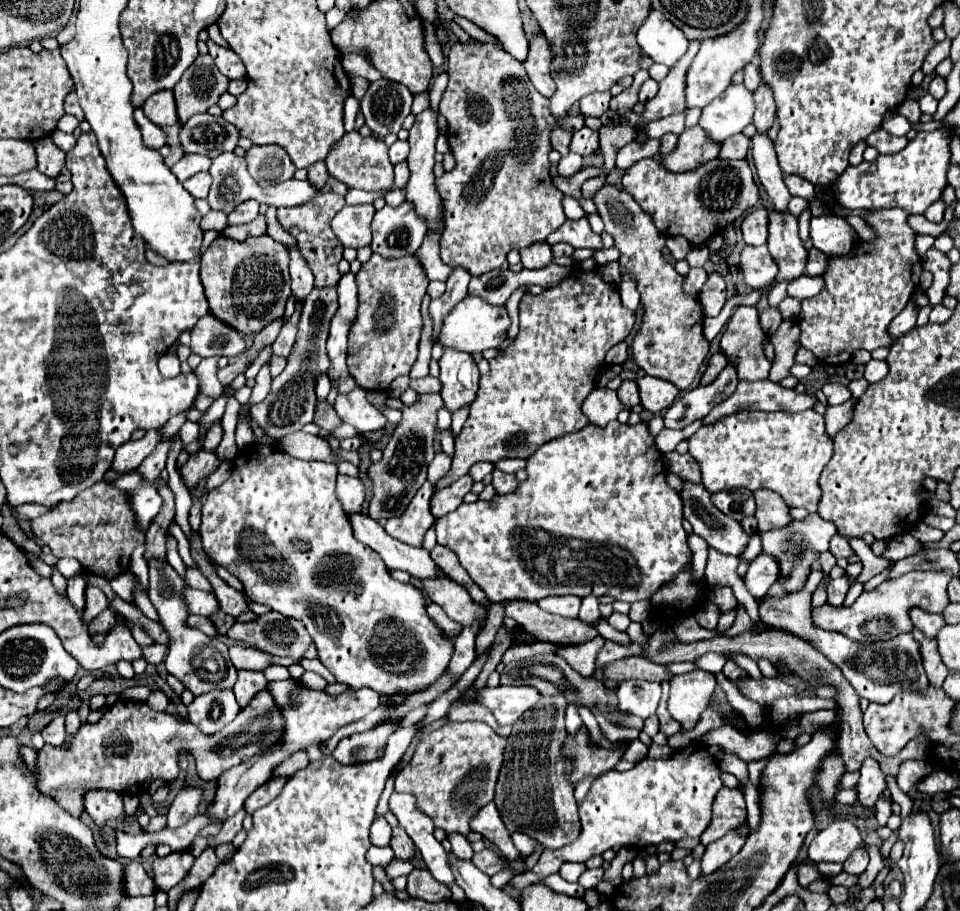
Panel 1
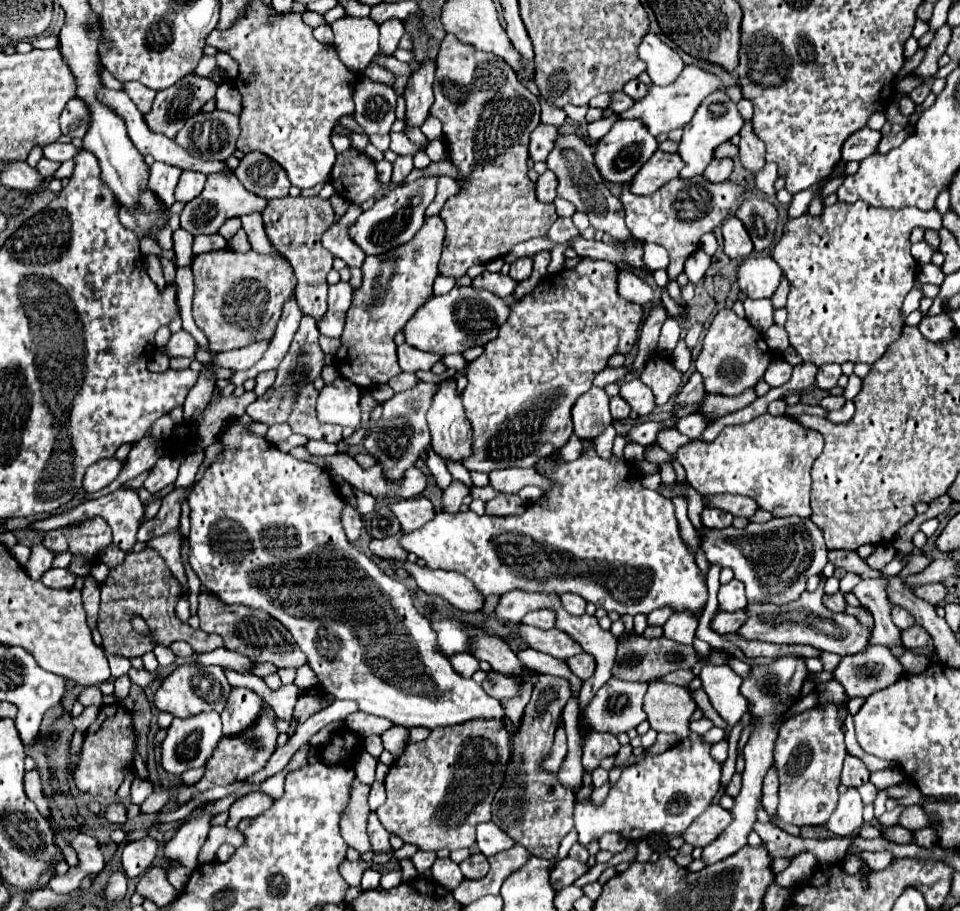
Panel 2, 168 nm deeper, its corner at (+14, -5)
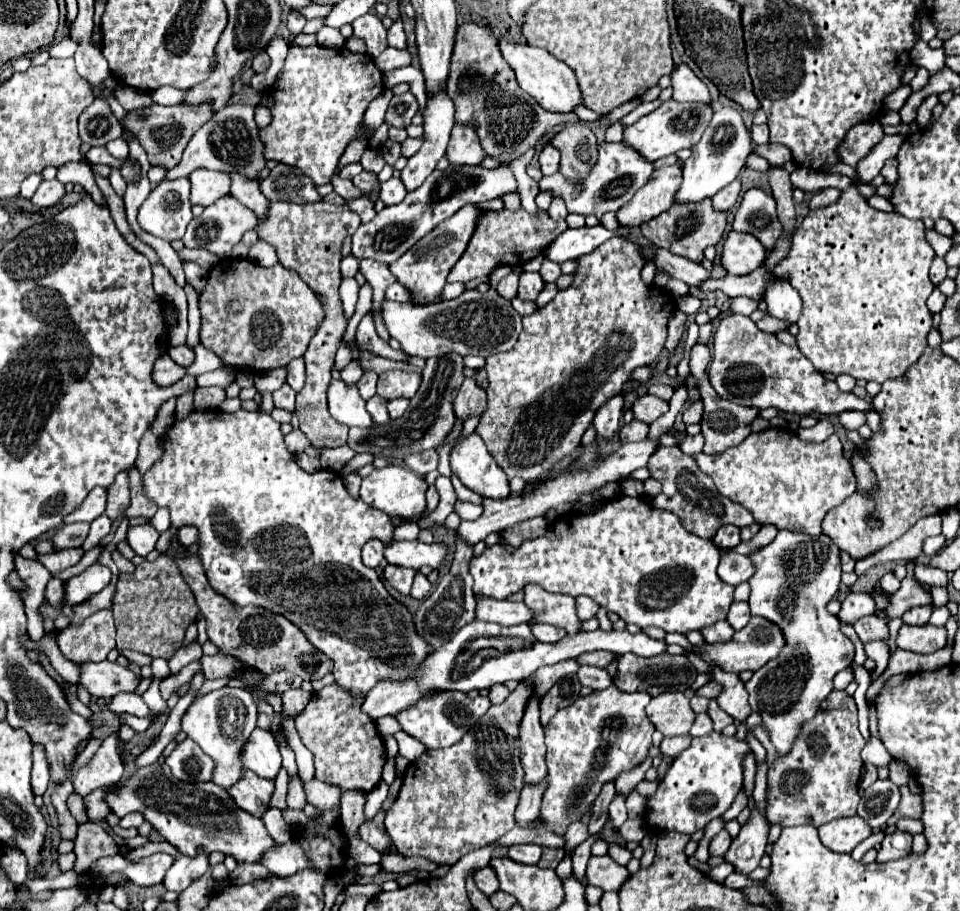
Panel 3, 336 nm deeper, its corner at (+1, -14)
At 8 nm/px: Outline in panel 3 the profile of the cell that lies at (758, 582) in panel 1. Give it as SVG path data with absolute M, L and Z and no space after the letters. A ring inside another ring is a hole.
M734 601L730 605L730 613L728 613L728 623L734 629L742 629L746 627L746 623L750 621L750 607L746 601Z

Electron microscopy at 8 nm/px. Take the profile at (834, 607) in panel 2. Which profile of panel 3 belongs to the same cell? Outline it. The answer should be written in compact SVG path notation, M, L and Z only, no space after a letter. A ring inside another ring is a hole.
M868 615L868 617L858 619L858 623L854 623L854 631L862 639L862 643L874 641L874 639L888 639L886 623L882 619L878 619L876 615Z

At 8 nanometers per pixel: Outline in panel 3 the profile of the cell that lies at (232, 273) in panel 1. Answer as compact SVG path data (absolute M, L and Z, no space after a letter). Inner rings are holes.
M226 259L210 271L206 289L200 295L200 311L202 345L214 351L224 363L252 373L284 367L292 359L304 355L310 339L316 333L318 323L322 321L322 305L316 293L310 291L310 287L300 279L296 271L290 271L280 263L272 267L262 267L250 259Z

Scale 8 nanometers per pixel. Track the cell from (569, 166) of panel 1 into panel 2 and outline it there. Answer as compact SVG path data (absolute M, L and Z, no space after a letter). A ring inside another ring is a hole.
M547 170L537 180L537 200L541 200L541 202L553 202L555 196L557 196L555 190L557 190L557 180L551 174L551 170Z

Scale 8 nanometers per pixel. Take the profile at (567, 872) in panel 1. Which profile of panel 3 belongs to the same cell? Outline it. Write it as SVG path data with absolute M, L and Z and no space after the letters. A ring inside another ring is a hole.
M608 855L604 857L590 857L588 867L586 867L586 885L600 887L602 891L618 891L622 883L630 877L626 867L620 867L614 863Z

